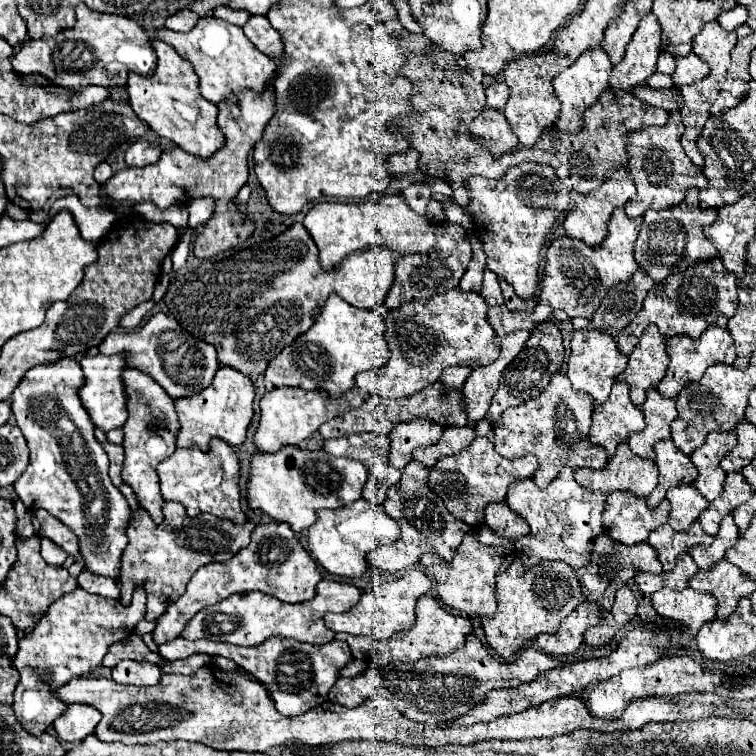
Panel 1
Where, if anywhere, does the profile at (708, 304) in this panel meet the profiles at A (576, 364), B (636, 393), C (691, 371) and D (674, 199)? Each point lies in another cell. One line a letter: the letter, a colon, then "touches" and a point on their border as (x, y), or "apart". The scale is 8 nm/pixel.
A: touches (618, 349)
B: touches (658, 330)
C: touches (700, 335)
D: apart

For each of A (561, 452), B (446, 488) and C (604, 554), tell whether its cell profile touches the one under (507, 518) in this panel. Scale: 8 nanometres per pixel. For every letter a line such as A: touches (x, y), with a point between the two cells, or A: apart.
A: apart
B: touches (487, 506)
C: apart

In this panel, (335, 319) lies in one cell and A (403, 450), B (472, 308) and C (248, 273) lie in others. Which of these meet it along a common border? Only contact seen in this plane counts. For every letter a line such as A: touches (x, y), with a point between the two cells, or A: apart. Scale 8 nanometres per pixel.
A: apart
B: touches (388, 348)
C: touches (314, 322)

